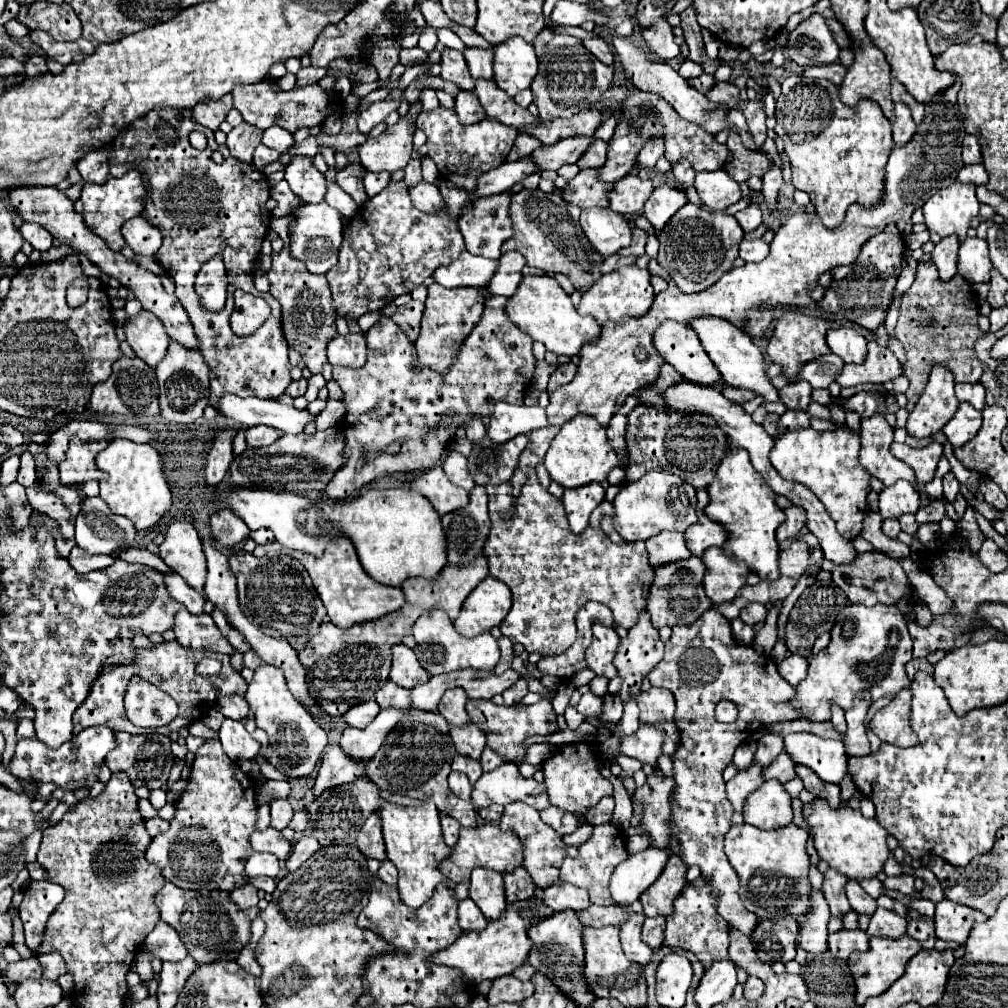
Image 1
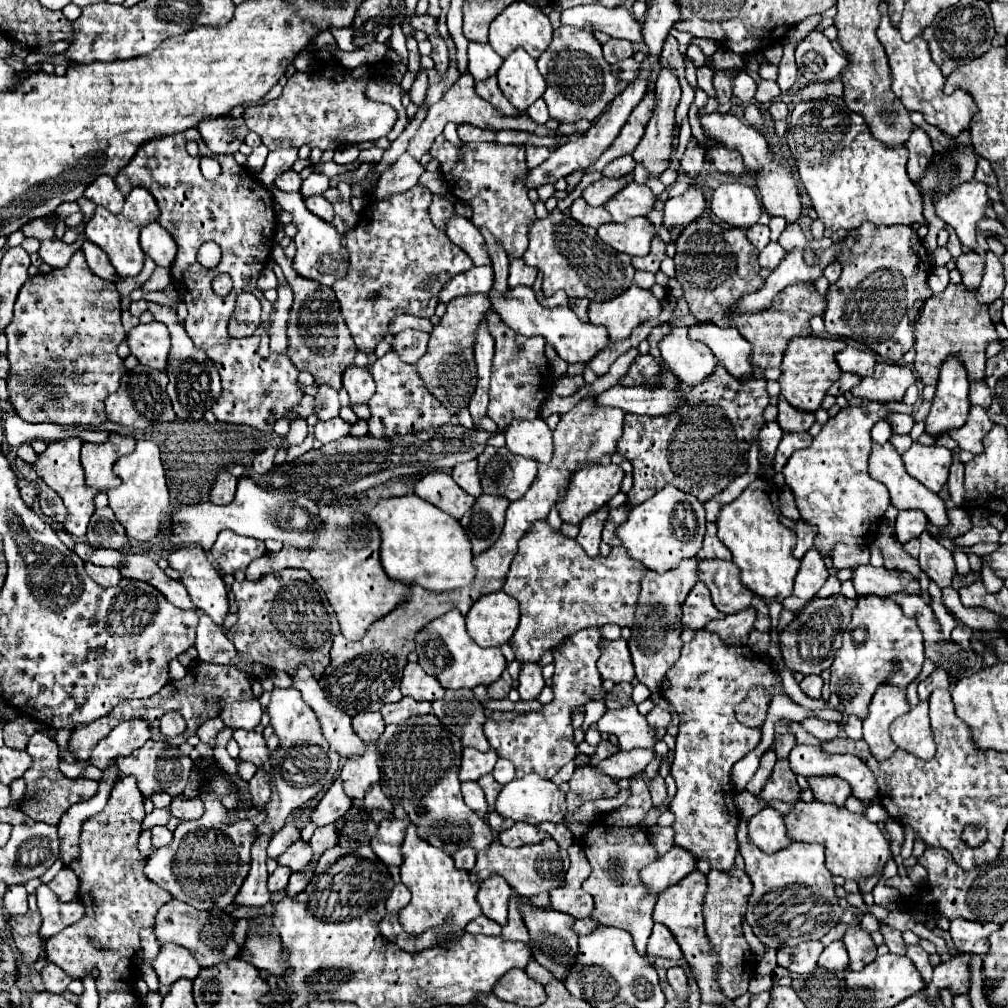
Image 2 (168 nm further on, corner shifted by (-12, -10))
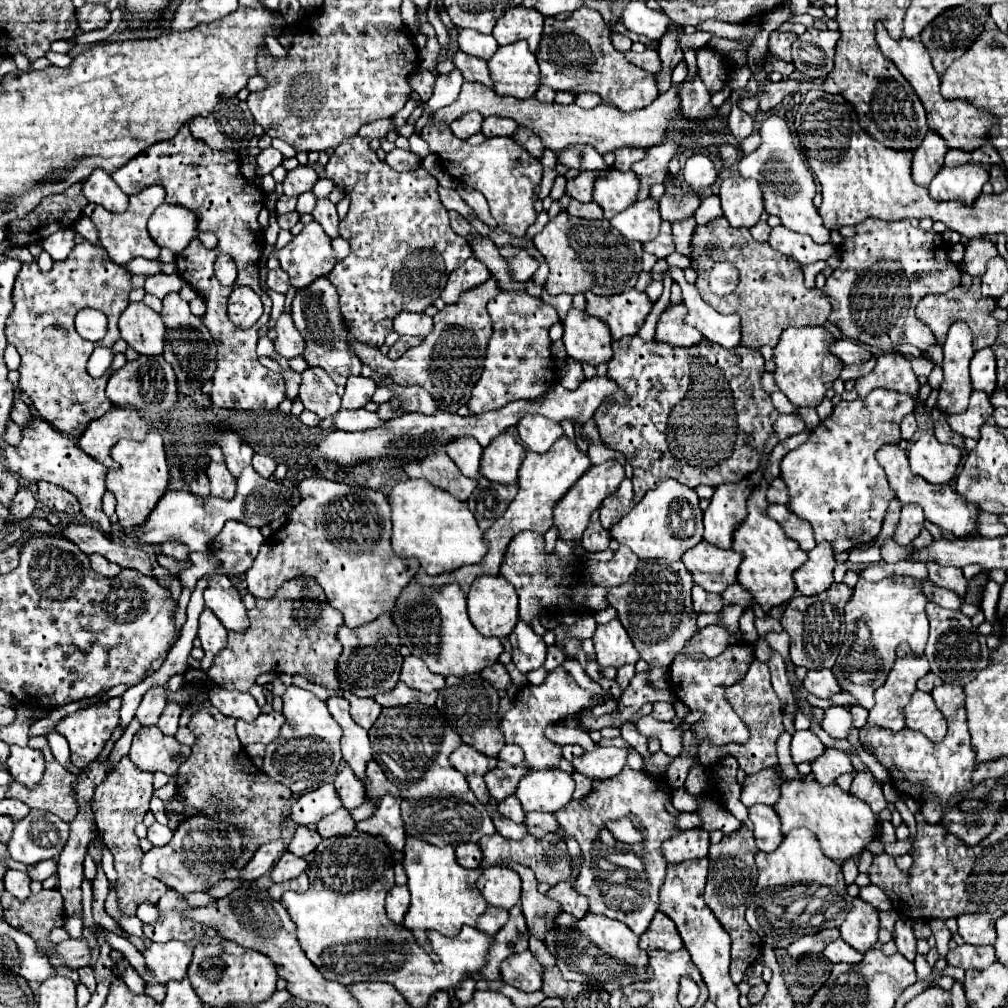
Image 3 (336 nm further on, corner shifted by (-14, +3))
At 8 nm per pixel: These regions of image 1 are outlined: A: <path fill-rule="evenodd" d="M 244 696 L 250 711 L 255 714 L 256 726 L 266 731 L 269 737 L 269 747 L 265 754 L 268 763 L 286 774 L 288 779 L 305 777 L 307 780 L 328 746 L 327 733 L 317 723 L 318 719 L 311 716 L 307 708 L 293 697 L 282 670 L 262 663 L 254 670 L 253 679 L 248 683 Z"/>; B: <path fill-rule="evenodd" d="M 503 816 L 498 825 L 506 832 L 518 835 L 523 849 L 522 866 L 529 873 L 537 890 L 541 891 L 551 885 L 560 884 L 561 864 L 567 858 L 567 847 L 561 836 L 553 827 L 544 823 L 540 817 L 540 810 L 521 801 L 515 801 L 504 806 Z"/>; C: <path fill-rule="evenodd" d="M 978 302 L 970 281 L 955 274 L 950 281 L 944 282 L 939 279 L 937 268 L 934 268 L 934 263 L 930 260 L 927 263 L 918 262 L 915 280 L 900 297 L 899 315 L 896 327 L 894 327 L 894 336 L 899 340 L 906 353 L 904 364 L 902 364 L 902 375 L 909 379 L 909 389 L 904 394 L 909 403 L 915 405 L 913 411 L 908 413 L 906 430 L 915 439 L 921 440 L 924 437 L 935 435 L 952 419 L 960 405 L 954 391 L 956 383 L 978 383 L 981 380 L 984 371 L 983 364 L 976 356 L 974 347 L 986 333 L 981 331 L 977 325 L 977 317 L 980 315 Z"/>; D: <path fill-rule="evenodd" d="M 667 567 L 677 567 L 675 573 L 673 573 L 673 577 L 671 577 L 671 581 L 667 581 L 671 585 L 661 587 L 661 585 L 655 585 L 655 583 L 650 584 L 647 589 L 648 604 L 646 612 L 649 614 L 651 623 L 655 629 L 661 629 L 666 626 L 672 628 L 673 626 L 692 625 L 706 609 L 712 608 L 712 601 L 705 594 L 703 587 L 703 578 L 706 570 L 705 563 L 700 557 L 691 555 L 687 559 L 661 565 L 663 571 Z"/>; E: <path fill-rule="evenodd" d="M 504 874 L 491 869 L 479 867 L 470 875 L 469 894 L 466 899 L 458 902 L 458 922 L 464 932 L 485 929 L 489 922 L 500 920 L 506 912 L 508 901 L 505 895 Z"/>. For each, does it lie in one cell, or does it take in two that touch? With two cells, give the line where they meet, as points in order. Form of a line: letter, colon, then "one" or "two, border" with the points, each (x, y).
A: one
B: one
C: two, border (956, 382), (952, 374), (943, 365), (936, 364), (928, 374), (925, 386), (916, 404)
D: one
E: two, border (468, 897), (478, 909), (489, 921)

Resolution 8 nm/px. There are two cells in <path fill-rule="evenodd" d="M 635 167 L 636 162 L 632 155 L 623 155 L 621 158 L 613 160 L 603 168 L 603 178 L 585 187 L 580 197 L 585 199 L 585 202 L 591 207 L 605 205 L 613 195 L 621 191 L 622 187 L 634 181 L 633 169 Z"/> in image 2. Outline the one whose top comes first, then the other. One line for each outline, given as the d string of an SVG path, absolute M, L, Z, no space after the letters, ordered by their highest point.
M623 155L621 158L613 160L603 168L602 175L610 178L625 178L626 175L633 174L636 162L632 155Z
M633 174L626 175L625 178L610 178L603 176L600 181L585 187L580 197L585 199L588 206L601 207L605 205L613 195L621 191L621 188L625 187L627 183L633 182L633 179Z

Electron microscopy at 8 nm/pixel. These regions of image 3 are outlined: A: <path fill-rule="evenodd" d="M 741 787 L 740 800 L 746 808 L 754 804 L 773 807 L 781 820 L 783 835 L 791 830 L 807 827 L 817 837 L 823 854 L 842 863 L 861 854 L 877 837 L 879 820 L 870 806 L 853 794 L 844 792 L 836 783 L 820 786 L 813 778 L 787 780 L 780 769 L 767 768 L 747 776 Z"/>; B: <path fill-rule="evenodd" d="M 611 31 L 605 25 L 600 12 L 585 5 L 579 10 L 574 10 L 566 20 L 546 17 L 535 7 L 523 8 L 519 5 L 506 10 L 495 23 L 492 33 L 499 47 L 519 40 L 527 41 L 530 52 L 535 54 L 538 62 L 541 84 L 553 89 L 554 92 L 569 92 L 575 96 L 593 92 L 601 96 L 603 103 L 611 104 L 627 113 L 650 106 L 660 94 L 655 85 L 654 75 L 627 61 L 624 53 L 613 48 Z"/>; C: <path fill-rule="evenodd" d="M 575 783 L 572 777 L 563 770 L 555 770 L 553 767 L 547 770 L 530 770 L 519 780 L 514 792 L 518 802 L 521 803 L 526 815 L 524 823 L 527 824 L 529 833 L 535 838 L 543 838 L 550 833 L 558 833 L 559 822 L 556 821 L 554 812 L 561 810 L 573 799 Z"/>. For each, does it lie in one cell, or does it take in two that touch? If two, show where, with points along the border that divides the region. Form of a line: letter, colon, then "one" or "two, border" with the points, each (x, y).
A: two, border (785, 778), (780, 784), (778, 800), (773, 806)
B: two, border (546, 17), (541, 35), (534, 53)
C: two, border (553, 813), (551, 811), (534, 810), (526, 815)

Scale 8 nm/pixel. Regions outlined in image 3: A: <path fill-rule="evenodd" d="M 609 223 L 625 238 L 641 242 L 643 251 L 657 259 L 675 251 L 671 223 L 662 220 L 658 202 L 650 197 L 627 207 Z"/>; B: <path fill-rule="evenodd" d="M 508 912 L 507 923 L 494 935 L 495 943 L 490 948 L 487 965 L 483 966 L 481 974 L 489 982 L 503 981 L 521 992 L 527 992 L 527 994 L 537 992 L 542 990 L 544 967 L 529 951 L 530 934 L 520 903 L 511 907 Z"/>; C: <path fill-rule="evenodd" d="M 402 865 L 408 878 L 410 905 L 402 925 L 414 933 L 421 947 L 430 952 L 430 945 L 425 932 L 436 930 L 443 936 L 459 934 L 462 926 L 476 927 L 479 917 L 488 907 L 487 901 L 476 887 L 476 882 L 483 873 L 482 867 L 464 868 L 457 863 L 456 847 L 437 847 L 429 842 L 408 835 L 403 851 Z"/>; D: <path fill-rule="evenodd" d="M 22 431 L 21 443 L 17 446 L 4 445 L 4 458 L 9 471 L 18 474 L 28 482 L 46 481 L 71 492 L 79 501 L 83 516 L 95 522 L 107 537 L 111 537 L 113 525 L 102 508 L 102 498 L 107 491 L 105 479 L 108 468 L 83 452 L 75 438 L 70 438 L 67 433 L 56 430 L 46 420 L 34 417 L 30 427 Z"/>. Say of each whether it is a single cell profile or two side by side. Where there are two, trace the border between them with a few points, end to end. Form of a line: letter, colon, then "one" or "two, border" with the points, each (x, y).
A: two, border (662, 220), (659, 225), (658, 234), (642, 244)
B: two, border (528, 949), (508, 956), (499, 965), (501, 980)
C: one
D: one

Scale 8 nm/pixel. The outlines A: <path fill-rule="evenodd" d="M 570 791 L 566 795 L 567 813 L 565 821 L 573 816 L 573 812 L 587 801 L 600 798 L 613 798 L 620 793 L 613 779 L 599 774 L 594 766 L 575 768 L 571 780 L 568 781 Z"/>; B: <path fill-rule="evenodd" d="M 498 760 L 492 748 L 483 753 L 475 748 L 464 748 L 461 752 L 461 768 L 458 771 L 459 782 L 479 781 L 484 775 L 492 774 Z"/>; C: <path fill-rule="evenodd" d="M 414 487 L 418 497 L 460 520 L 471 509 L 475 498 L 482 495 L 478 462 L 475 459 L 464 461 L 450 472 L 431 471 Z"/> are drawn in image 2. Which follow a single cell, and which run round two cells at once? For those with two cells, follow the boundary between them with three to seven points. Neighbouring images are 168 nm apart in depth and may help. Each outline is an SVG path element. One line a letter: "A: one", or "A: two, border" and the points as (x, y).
A: one
B: one
C: two, border (450, 472), (450, 476), (475, 497)

